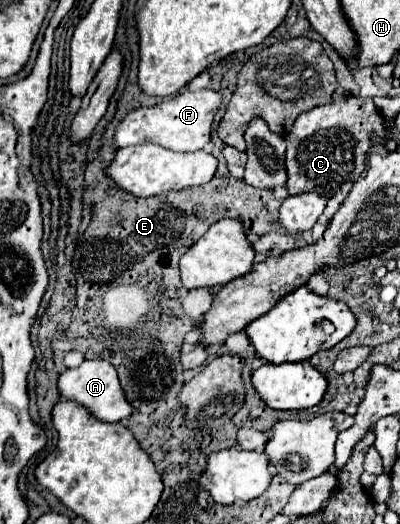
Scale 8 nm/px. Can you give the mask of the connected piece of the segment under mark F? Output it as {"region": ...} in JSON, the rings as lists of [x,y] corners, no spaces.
{"region":[[[201,89],[193,93],[191,91],[177,93],[155,107],[133,109],[123,117],[123,121],[119,121],[113,135],[113,143],[115,147],[155,143],[171,151],[199,151],[211,141],[211,123],[219,103],[221,103],[221,95],[217,91]]]}

